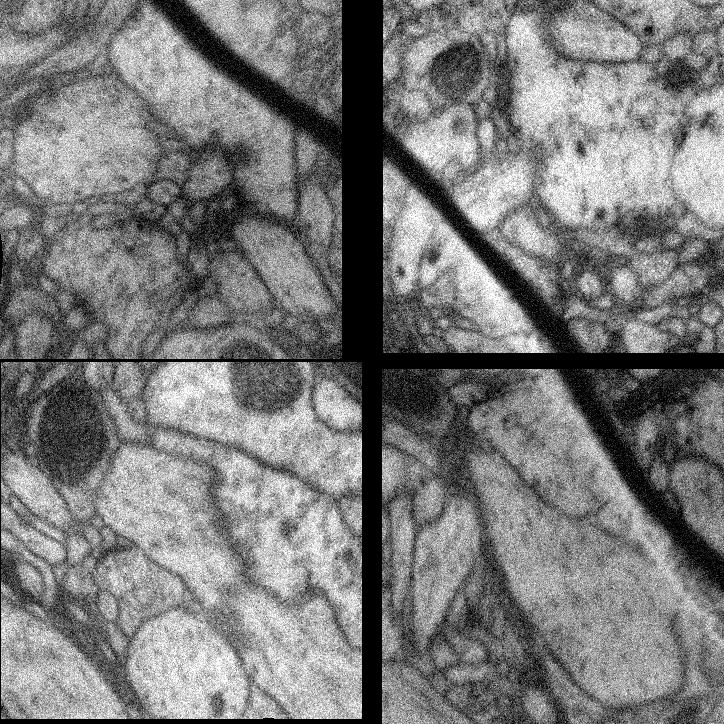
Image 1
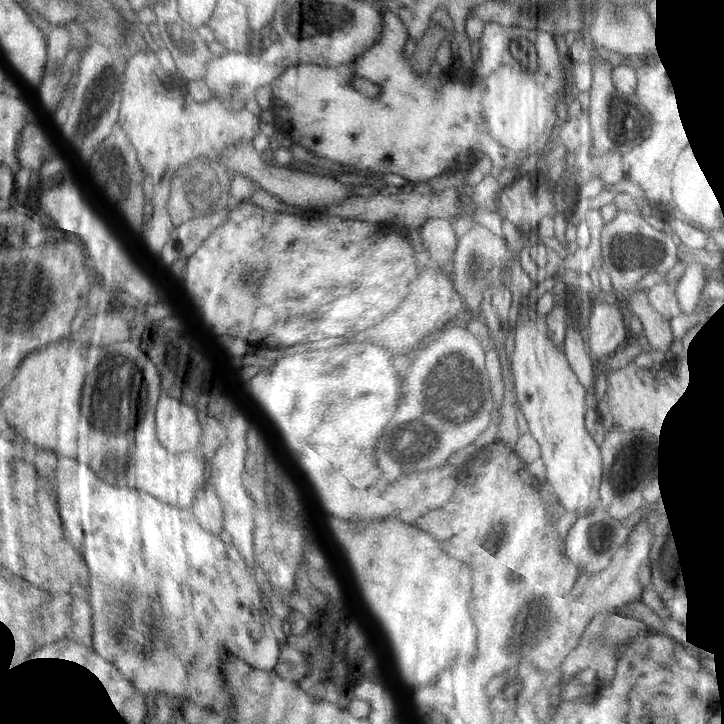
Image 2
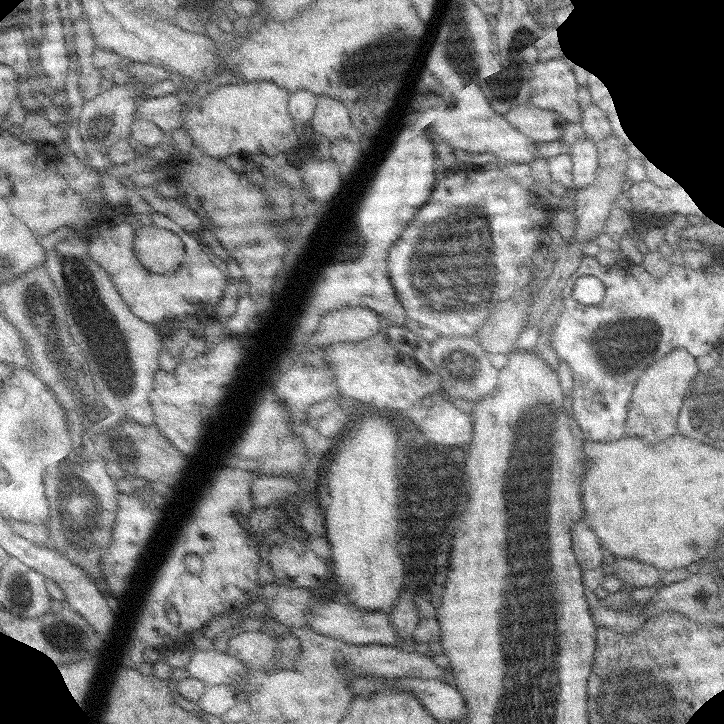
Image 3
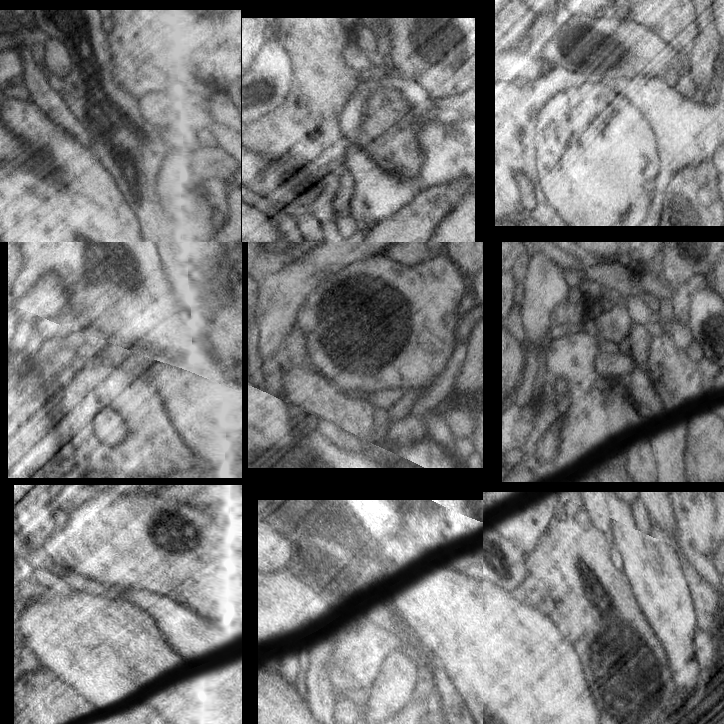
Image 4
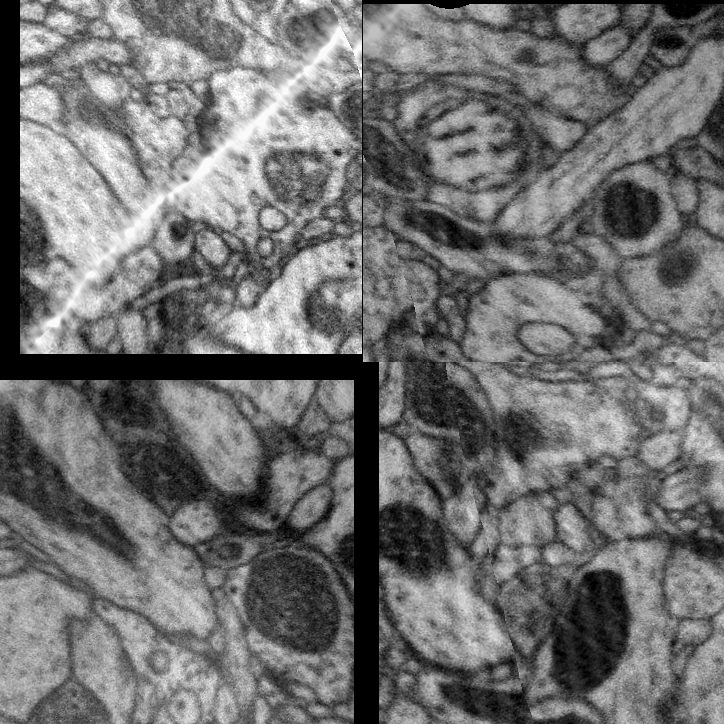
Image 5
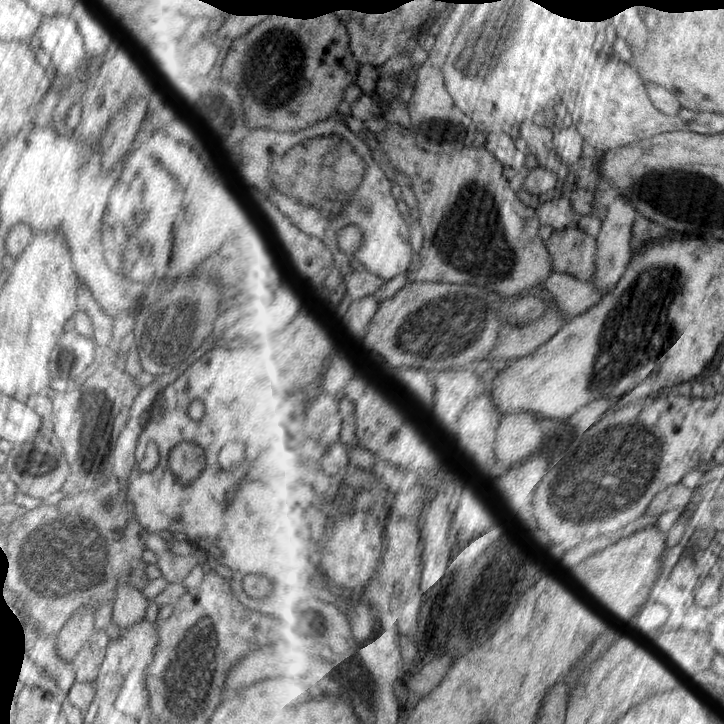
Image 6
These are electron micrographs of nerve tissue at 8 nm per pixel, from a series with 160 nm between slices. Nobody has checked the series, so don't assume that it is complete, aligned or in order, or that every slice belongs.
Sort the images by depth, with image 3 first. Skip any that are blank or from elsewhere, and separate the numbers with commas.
3, 5, 6, 4, 1, 2

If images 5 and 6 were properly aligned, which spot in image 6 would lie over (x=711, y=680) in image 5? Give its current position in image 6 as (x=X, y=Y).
(x=722, y=103)

